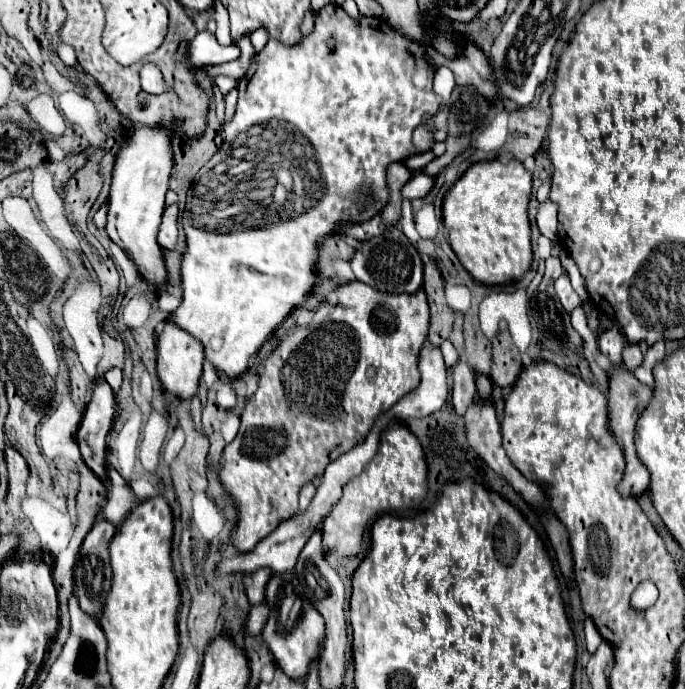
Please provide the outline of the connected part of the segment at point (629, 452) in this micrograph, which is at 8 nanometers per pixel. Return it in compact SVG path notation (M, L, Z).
M635 443L633 445L621 445L621 447L623 447L623 453L625 453L627 467L625 467L625 477L619 485L619 489L621 489L623 495L637 497L649 487L649 471L639 461L637 451L635 451Z

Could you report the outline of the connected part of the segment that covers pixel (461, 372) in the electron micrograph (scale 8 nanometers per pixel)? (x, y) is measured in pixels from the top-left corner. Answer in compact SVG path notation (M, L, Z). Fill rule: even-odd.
M459 361L453 367L453 407L457 415L465 415L465 411L477 401L477 389L475 389L475 373L469 369L467 363Z

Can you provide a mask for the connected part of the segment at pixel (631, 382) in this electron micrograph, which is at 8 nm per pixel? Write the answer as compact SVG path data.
M623 367L609 373L609 425L615 437L633 437L635 421L651 401L651 389Z

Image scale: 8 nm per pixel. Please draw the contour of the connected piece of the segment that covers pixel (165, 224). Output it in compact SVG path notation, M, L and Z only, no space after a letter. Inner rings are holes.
M177 205L167 207L163 213L163 221L161 221L161 229L159 229L159 243L165 249L175 249L175 245L177 245L177 215L179 215Z

